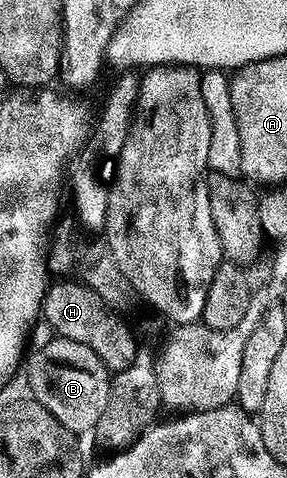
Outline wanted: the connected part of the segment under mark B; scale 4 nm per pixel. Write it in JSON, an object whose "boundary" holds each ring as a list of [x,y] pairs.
{"boundary":[[[52,336],[51,341],[44,343],[40,349],[35,349],[26,354],[25,369],[27,365],[27,385],[31,388],[30,396],[61,427],[65,427],[70,433],[82,435],[90,434],[95,428],[97,419],[101,417],[101,411],[105,409],[105,403],[108,399],[109,387],[111,386],[111,377],[109,371],[85,347],[85,343],[73,343],[73,339]]]}

